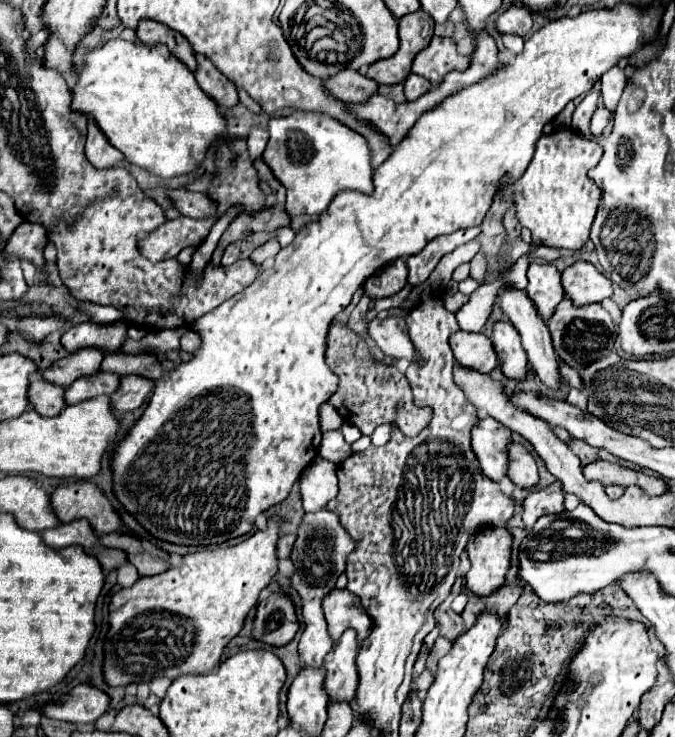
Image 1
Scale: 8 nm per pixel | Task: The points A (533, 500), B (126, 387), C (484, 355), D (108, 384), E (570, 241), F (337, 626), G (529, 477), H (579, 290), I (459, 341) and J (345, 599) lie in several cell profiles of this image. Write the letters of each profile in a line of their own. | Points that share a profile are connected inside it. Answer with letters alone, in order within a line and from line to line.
A
B
C I
D
E
F J
G
H

